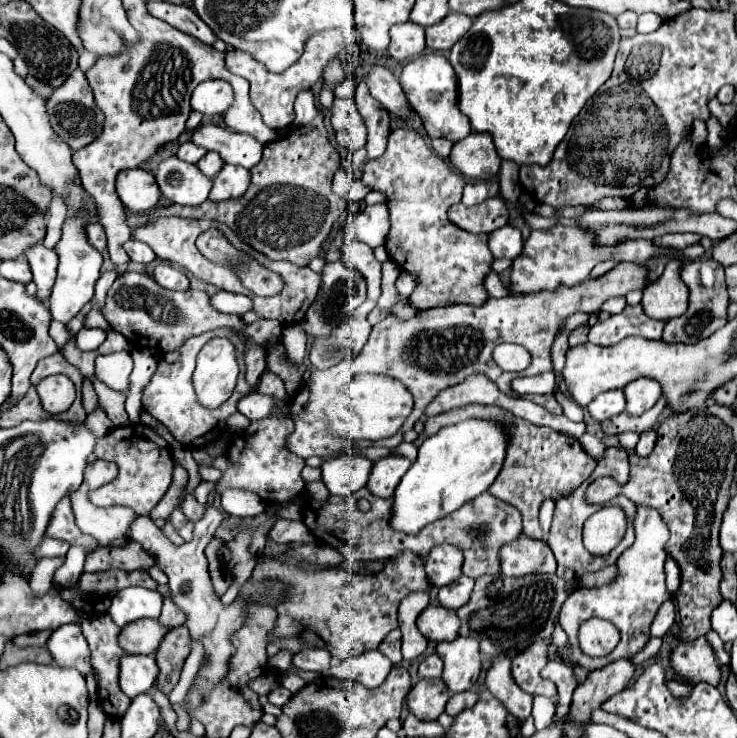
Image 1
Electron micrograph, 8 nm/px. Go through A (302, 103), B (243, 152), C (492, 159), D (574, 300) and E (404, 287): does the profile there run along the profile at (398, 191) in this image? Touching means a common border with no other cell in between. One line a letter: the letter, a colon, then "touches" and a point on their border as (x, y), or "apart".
A: apart
B: apart
C: touches (456, 170)
D: touches (456, 303)
E: touches (415, 276)

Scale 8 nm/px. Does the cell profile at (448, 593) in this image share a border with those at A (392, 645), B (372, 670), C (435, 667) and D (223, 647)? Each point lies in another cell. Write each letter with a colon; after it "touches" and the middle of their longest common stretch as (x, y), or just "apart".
A: apart
B: apart
C: apart
D: apart

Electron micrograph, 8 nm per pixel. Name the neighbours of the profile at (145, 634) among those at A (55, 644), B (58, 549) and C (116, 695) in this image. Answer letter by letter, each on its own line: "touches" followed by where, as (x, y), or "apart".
A: apart
B: apart
C: touches (119, 643)

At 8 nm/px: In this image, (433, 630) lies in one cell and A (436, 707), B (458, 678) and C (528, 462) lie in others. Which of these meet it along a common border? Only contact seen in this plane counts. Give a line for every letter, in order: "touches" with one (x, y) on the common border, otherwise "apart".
A: apart
B: touches (448, 640)
C: apart

